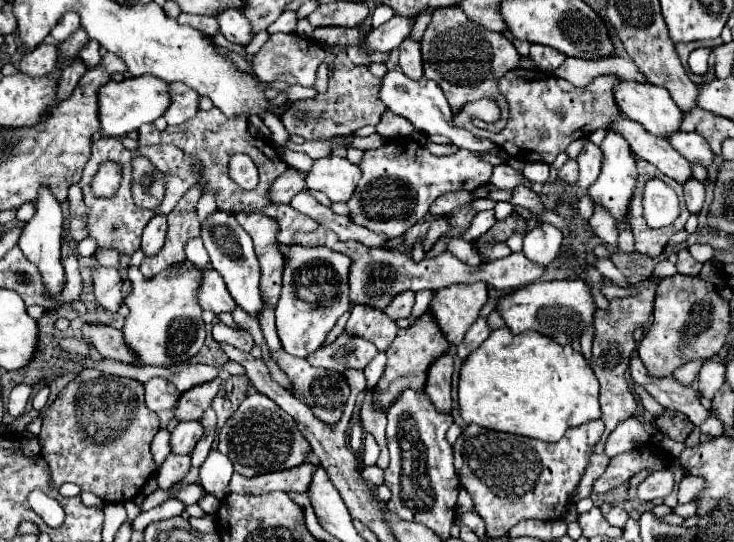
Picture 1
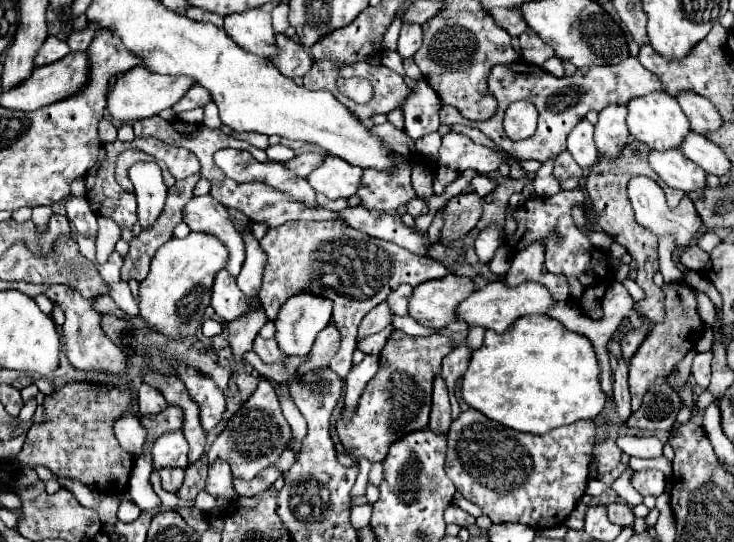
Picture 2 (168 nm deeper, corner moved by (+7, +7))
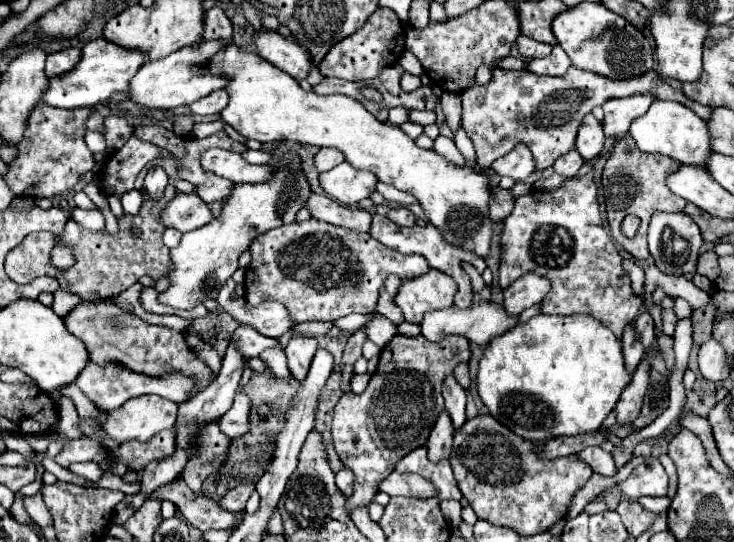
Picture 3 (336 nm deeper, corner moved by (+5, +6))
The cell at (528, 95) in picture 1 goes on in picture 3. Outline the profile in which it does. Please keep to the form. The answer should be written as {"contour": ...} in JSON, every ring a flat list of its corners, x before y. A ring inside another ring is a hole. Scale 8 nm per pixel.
{"contour":[[493,67,491,81,487,85,473,87,461,95,463,99,463,129,467,131,467,137,473,141,477,151,477,165,483,169,489,169,493,159,499,159,501,155,509,153,515,143,525,141,525,145,531,149,535,165,539,171,551,167,555,159,565,155,575,147,575,135,577,129,587,113,591,113,593,107,603,105,609,99,619,97,631,97,637,93,651,93,655,99,667,99,677,101,695,111,701,119,709,119,711,109,691,101,685,97,683,91,671,87,667,81,663,81,655,71,647,71,639,77,631,79,609,79,603,75,597,75,593,71,581,71,575,67,569,67,569,71,561,77,549,77,549,75,537,75,531,71,509,71],[477,89,491,89,491,91,477,91],[539,113,539,119,537,119],[517,119,523,119,521,125],[527,119,527,123,525,123],[491,123,491,127,489,127],[485,133,485,137,479,137],[491,133,491,135,489,135]]}

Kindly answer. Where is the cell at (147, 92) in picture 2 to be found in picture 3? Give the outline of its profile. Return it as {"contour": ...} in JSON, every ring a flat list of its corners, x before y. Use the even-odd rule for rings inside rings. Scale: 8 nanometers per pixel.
{"contour":[[221,39,203,41,201,47,195,49,195,51,191,47,185,47,185,49,179,49,177,53,173,53,173,55,167,55,165,59,145,63,129,83,131,101,145,107,145,109,167,111,167,109,189,105,189,103,201,99,201,97,209,95,211,91,225,87,225,83,227,83,225,77,213,77,213,75,201,71,201,65,205,65,211,59,211,55,217,53,217,47,223,47,223,45,225,43,221,43]]}

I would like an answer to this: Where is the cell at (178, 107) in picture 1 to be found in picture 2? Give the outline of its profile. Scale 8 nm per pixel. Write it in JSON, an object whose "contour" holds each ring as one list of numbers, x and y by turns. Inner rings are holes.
{"contour":[[195,84,195,86,173,106,173,110,179,114,179,112,185,112,185,110,203,108,203,106,207,106,209,102,211,102,211,94,209,94,203,86]]}

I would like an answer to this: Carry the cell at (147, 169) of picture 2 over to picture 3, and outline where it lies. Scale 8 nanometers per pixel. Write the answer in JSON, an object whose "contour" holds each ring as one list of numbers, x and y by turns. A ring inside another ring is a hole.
{"contour":[[161,167,149,169,149,173,147,173,147,177,145,177,145,185,143,185,145,195,147,195,149,199,153,199,153,201,159,201,159,199,163,197,163,193,165,193,167,181,169,181,169,179,167,179,167,175,165,175,165,171,163,171]]}

